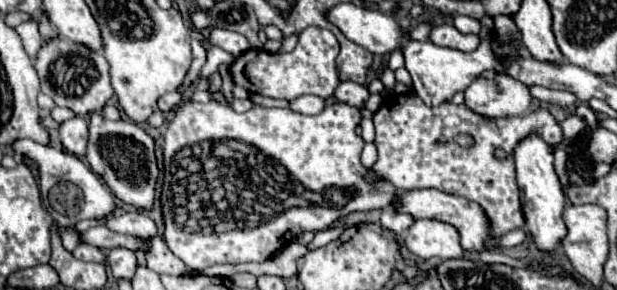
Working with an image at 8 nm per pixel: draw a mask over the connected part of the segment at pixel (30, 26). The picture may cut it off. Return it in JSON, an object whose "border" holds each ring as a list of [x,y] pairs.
{"border":[[[32,17],[32,19],[24,21],[24,23],[20,23],[20,25],[16,27],[16,31],[18,31],[18,35],[20,35],[22,43],[24,43],[26,53],[28,53],[30,57],[34,57],[36,51],[40,49],[40,45],[42,45],[42,39],[40,39],[40,21]]]}

